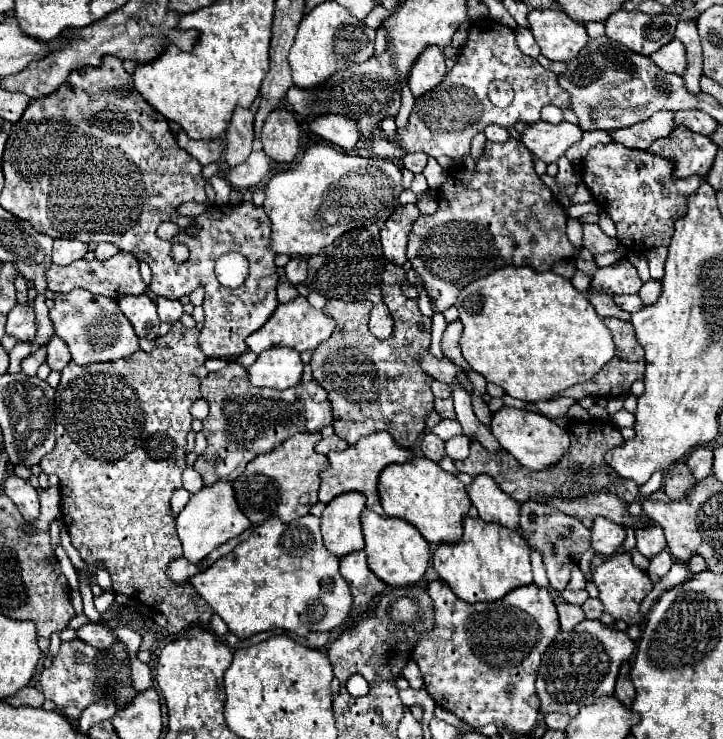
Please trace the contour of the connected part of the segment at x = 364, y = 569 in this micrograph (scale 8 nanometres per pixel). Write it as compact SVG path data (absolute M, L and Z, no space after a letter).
M364 550L340 558L340 574L348 582L354 604L352 614L362 614L372 606L372 600L386 590L386 584L368 568Z

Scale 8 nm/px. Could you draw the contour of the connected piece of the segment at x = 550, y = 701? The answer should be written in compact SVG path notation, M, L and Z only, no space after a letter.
M582 620L572 632L558 632L542 656L536 678L540 712L560 712L574 718L578 708L594 702L598 696L614 694L618 670L622 662L630 660L634 648L636 644L626 632L606 626L600 620Z

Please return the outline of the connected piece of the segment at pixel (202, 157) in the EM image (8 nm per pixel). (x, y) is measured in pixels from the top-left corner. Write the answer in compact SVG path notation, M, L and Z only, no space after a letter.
M180 132L176 136L176 140L178 140L178 146L182 150L186 150L192 158L196 158L202 166L218 162L222 158L222 152L224 152L224 140L220 140L220 138L216 138L216 140L192 140L184 132Z

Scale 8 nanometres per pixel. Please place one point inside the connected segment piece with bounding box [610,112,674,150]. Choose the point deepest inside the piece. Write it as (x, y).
(660, 125)

